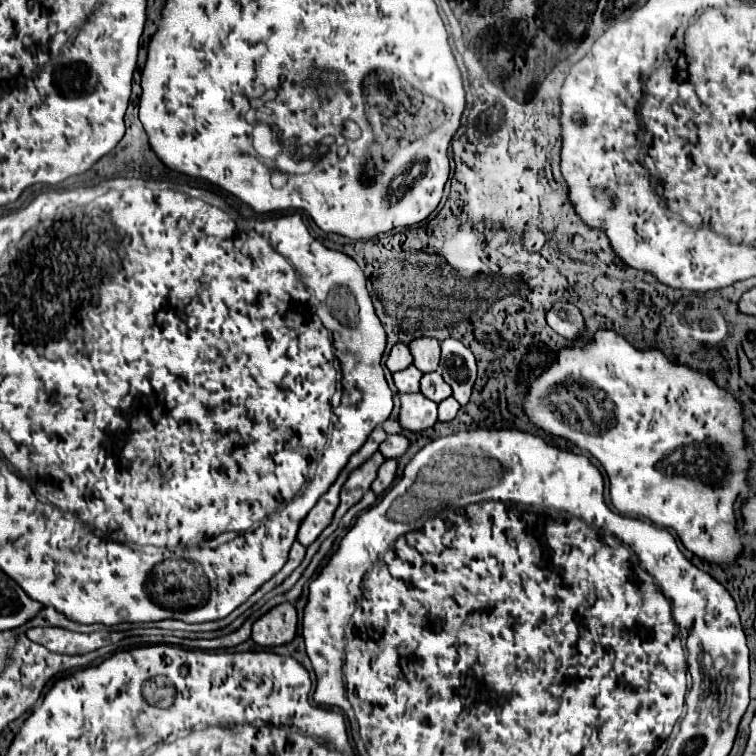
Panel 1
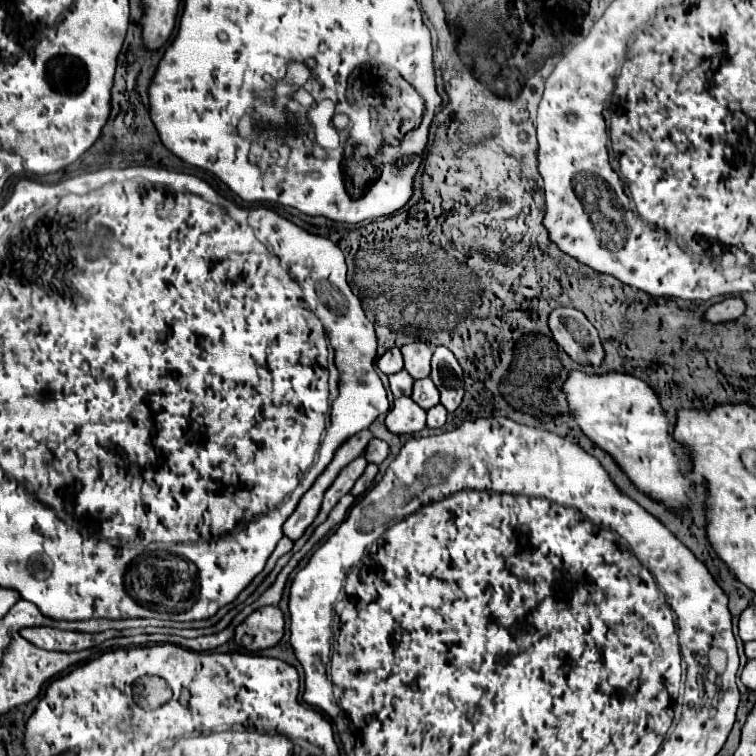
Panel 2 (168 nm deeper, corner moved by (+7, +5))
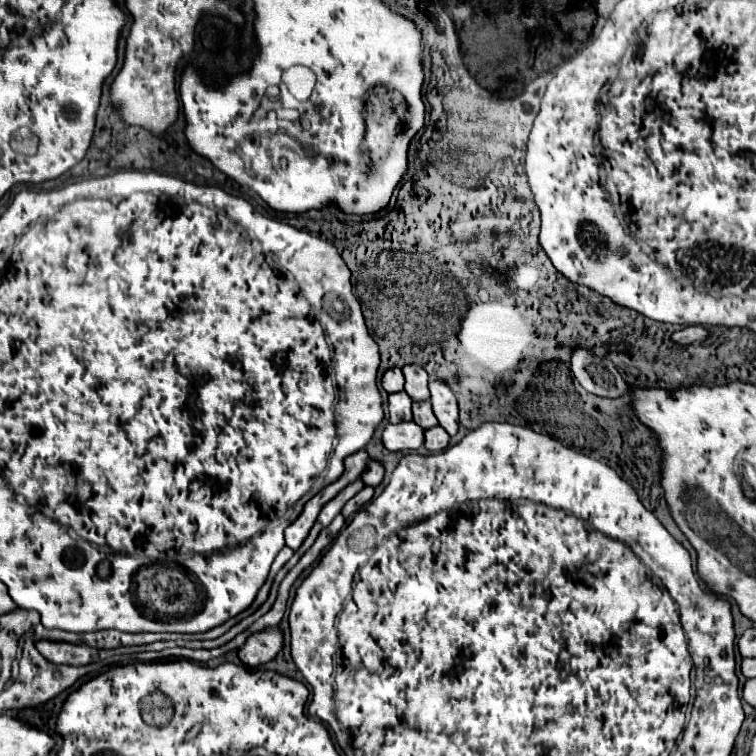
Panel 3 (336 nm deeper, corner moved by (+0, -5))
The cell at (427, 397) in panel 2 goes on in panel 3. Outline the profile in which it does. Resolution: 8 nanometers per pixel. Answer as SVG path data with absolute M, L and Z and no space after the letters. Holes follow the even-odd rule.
M423 401L423 403L413 403L413 421L423 427L423 429L431 429L437 425L437 419L431 411L431 403Z

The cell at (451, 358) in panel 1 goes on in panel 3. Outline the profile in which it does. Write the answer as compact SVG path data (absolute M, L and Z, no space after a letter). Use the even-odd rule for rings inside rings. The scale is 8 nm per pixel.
M439 379L429 383L429 391L431 391L431 407L433 413L437 415L439 425L453 437L457 433L457 425L459 425L459 413L457 413L457 401L453 391Z

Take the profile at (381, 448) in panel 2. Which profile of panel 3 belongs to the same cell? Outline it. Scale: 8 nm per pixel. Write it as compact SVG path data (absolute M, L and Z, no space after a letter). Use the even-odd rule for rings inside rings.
M369 461L367 469L361 473L361 481L369 487L377 487L383 479L383 465L377 461Z

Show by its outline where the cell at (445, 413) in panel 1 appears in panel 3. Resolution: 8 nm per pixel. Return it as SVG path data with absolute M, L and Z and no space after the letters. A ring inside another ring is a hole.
M439 425L425 431L425 449L427 451L437 453L437 451L447 449L447 445L449 445L449 435L445 431L441 431Z

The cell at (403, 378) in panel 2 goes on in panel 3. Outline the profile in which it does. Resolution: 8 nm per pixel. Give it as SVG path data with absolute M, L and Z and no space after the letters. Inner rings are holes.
M405 391L391 393L387 397L387 415L389 415L389 423L411 421L411 399L409 395L405 395Z

